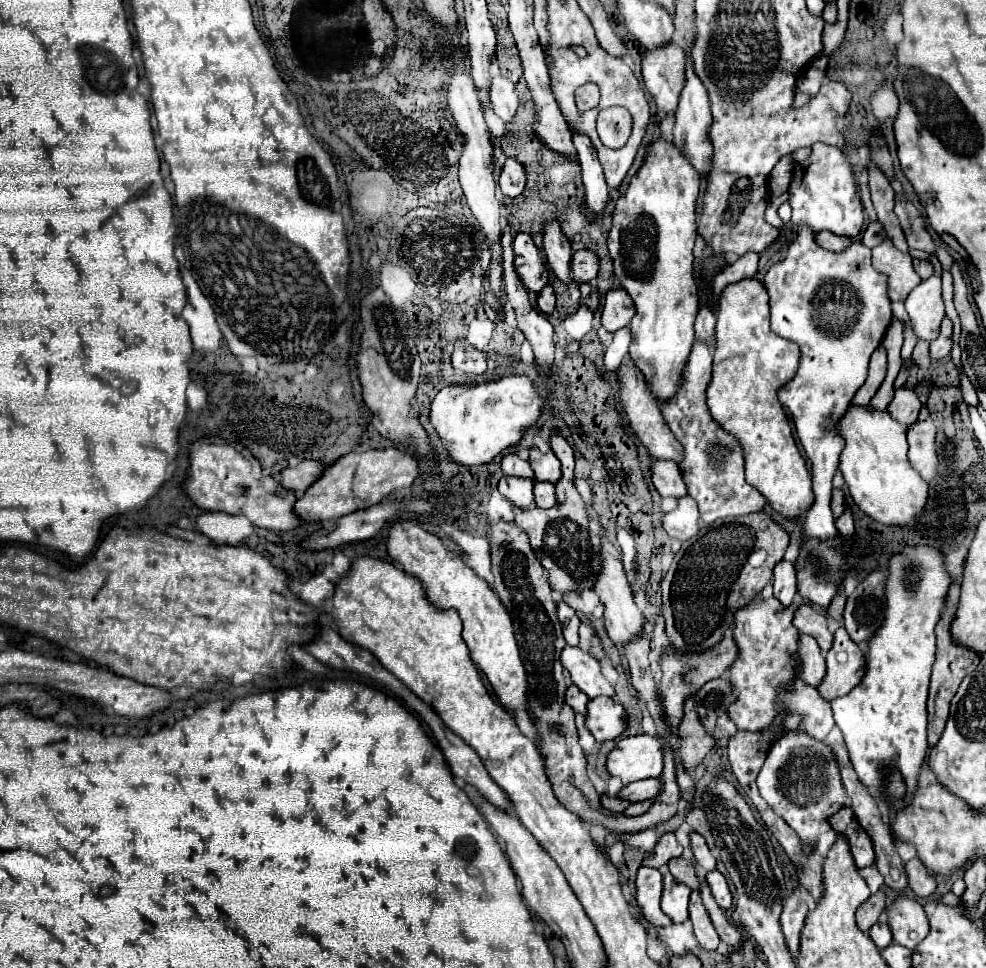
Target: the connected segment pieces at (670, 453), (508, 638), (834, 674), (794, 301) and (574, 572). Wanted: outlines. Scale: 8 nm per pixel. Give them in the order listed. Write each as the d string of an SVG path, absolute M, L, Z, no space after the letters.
M626 355L624 361L620 363L618 369L618 383L620 383L620 403L624 409L624 415L628 419L628 427L634 431L634 435L638 437L638 441L650 451L652 457L658 459L674 459L680 461L682 457L682 445L676 441L676 437L670 433L670 429L664 423L664 417L658 411L658 403L656 397L652 395L644 375L638 371L638 367L634 365L634 361Z
M410 519L394 521L388 529L386 537L388 555L410 575L418 577L426 589L428 599L438 609L456 609L462 619L462 639L470 649L470 657L474 665L488 677L496 697L508 711L516 711L518 707L526 709L526 671L522 667L520 651L514 639L512 619L498 599L498 595L488 587L484 579L480 579L460 555L450 553L440 537L428 533L418 523Z
M838 627L834 633L834 645L826 655L826 675L822 685L818 685L818 693L826 697L826 701L834 701L850 693L864 675L864 653L850 639L844 627Z
M800 227L786 259L766 273L764 287L770 295L772 331L800 347L798 371L780 387L778 399L790 411L798 439L812 461L814 503L804 513L804 537L834 541L838 529L830 509L832 479L844 449L844 439L836 435L834 423L866 381L870 355L880 345L892 319L886 277L872 267L870 249L858 241L842 253L830 253L816 245L808 227Z
M560 433L550 435L550 447L558 461L562 463L562 477L556 481L556 497L558 505L554 509L518 509L512 507L514 511L514 521L518 527L522 527L528 537L530 545L536 551L542 567L548 571L548 581L550 587L558 593L564 591L582 591L586 587L592 587L598 571L600 571L600 559L598 559L598 531L590 527L588 515L586 515L586 503L578 495L572 479L574 479L574 451L568 445L568 441Z

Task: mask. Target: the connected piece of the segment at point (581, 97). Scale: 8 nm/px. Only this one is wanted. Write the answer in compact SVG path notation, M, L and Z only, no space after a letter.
M587 83L575 91L575 98L578 110L585 112L596 107L600 100L600 91L596 84Z

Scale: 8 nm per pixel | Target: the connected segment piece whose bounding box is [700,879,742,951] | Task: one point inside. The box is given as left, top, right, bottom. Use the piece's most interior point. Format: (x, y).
(730, 934)

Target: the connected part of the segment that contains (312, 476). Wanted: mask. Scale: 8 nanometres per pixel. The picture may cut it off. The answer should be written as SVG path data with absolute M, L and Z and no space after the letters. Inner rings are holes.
M298 461L288 465L280 471L280 485L284 489L290 489L296 493L296 497L302 497L302 493L322 475L322 463L320 461Z

